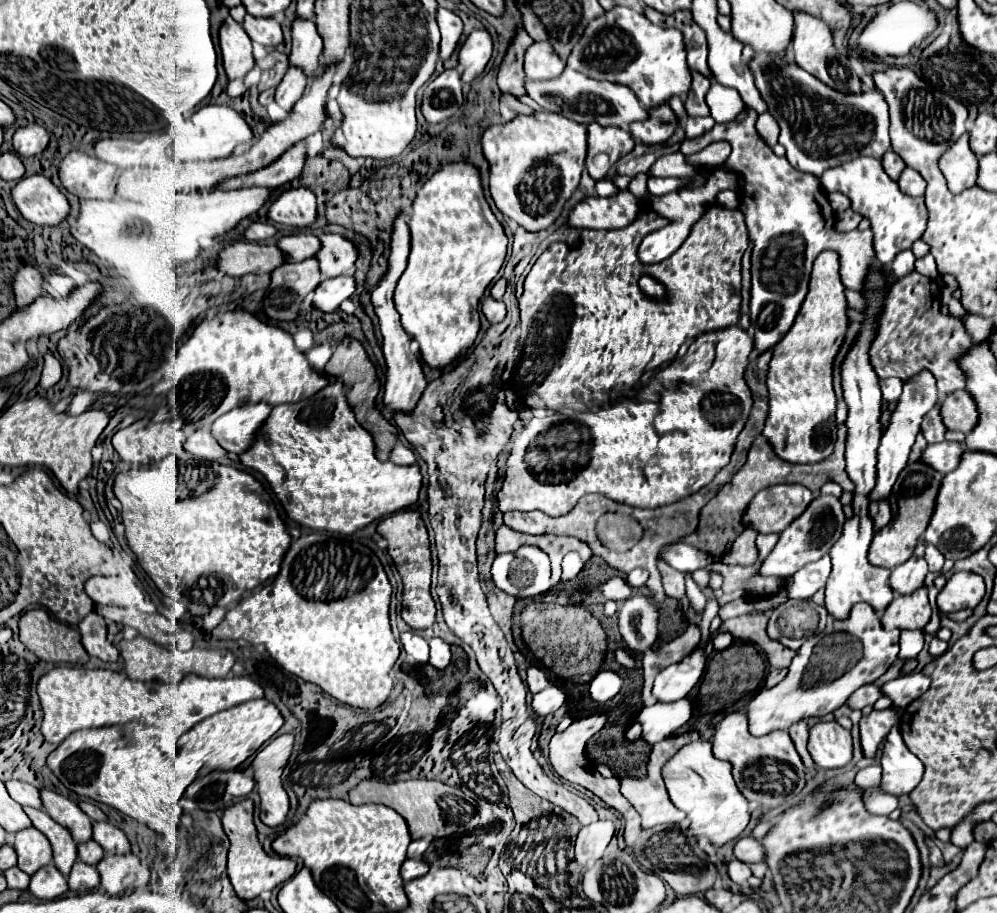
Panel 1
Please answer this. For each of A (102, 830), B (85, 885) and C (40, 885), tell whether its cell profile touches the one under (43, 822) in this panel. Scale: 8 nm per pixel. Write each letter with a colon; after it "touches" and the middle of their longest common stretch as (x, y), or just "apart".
A: apart
B: touches (71, 868)
C: touches (58, 870)

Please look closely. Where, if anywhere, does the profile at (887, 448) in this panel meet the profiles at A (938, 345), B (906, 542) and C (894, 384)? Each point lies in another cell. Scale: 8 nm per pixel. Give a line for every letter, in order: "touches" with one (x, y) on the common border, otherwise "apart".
A: touches (932, 375)
B: touches (896, 480)
C: touches (901, 391)

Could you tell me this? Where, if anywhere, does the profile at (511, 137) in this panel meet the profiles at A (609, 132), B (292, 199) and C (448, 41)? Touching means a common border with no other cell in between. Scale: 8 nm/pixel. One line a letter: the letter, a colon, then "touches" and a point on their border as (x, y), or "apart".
A: touches (587, 140)
B: apart
C: apart

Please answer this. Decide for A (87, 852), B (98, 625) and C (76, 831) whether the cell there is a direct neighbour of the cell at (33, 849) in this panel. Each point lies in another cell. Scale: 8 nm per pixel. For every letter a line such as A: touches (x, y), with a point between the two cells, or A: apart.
A: apart
B: apart
C: apart

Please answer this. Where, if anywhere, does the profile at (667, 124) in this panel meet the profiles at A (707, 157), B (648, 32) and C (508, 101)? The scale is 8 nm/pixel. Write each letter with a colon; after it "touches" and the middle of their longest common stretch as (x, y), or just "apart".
A: apart
B: touches (658, 105)
C: apart

